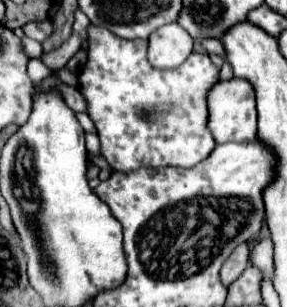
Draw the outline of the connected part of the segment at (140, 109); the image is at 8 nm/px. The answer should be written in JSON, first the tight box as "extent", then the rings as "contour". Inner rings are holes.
{"extent":[78,25,220,171],"contour":[[[98,25],[88,27],[88,45],[88,59],[78,73],[78,89],[96,125],[100,153],[114,171],[134,171],[140,167],[156,169],[164,165],[192,167],[208,157],[216,141],[206,125],[206,93],[220,79],[220,69],[210,61],[208,53],[192,53],[174,69],[156,69],[146,57],[148,41],[114,37],[114,33]],[[172,97],[180,97],[178,107],[168,103]]]}

